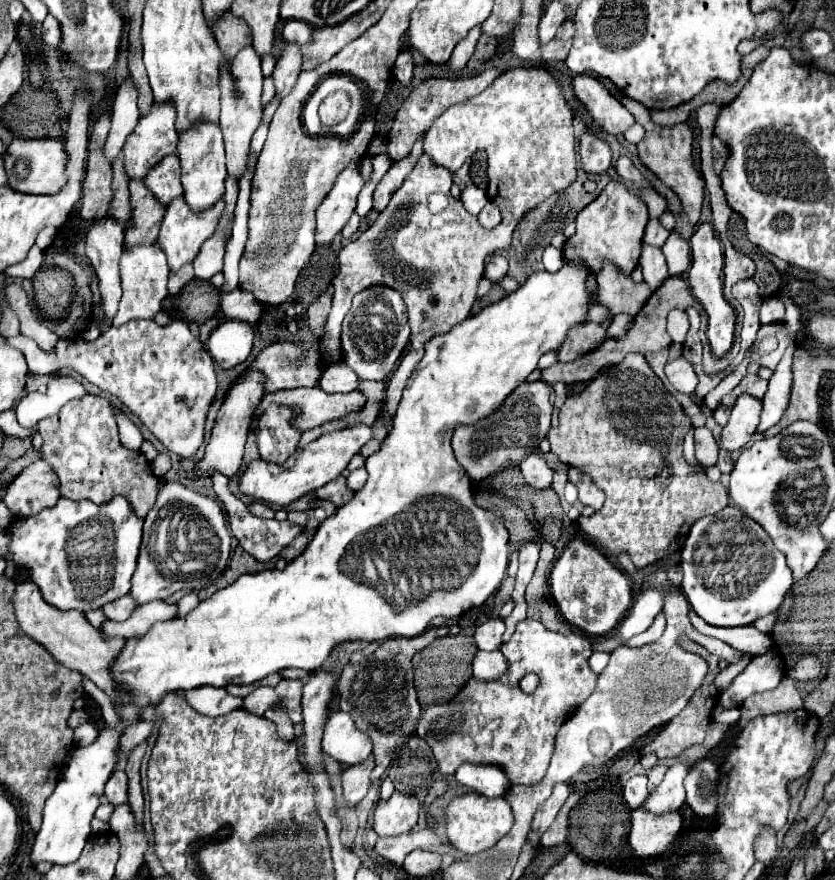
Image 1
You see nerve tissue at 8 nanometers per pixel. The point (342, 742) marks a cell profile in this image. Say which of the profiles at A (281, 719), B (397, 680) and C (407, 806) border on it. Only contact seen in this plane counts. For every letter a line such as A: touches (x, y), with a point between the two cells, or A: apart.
A: apart
B: touches (356, 727)
C: apart

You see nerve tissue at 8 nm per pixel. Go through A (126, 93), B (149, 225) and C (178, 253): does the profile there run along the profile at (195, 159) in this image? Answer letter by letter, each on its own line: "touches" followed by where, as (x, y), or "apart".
A: apart
B: apart
C: touches (203, 209)

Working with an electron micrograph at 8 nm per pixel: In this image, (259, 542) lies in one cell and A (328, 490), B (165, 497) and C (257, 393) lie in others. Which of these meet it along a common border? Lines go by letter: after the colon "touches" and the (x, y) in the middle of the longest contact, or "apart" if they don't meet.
A: apart
B: touches (226, 517)
C: touches (221, 472)

